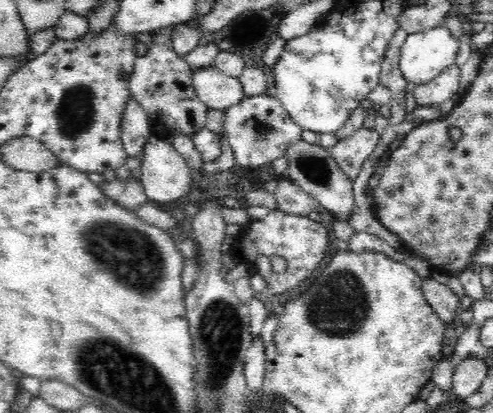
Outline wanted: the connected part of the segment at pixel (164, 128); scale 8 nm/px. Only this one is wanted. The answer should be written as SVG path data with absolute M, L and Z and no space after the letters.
M167 26L153 31L152 44L148 46L145 55L137 57L128 85L135 101L147 111L151 132L172 142L172 136L177 132L193 136L205 128L208 106L196 95L192 83L191 65L177 56L173 48L174 26Z

